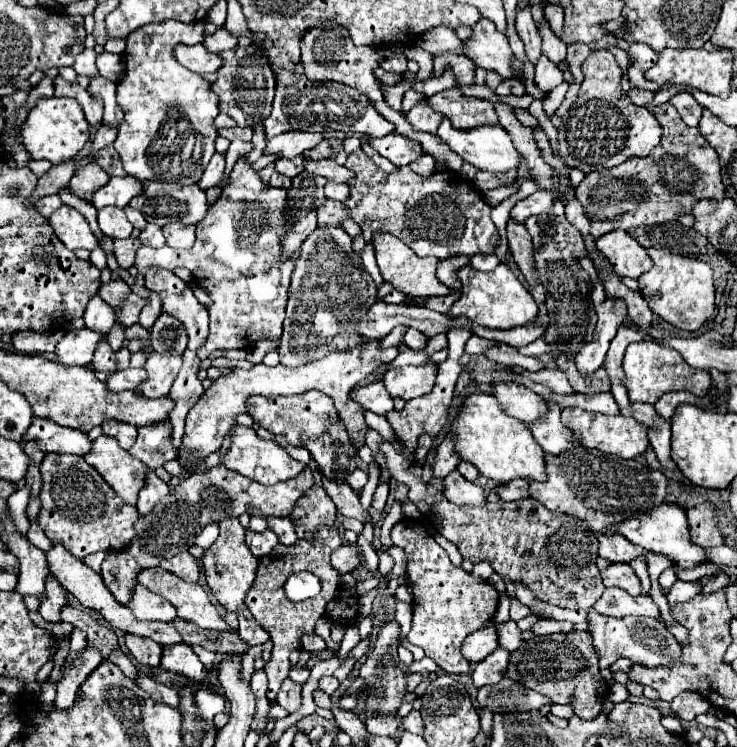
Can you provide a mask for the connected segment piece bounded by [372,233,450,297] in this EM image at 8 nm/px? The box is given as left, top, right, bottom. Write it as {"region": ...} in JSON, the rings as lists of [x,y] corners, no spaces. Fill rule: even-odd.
{"region":[[[376,233],[372,239],[374,251],[376,251],[376,261],[380,267],[380,273],[384,277],[384,281],[390,281],[394,285],[394,289],[402,291],[404,295],[410,297],[432,297],[432,295],[448,295],[450,289],[438,281],[436,277],[436,265],[438,259],[436,257],[416,257],[412,253],[412,249],[408,249],[406,243],[402,243],[398,237],[390,235],[390,233]]]}

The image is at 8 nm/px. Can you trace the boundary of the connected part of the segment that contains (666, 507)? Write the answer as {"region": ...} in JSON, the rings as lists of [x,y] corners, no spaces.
{"region":[[[662,503],[658,507],[654,507],[652,511],[622,521],[618,525],[612,525],[612,529],[606,531],[606,535],[612,533],[620,533],[624,535],[628,541],[632,541],[634,545],[640,545],[644,551],[652,551],[652,553],[660,553],[666,555],[676,567],[680,569],[694,569],[698,565],[708,563],[706,559],[706,551],[704,547],[692,543],[690,539],[690,529],[688,529],[688,521],[686,521],[686,511],[680,505],[672,505],[672,503]]]}

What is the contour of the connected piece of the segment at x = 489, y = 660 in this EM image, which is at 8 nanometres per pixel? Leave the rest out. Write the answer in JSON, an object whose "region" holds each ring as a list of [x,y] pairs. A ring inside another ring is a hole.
{"region":[[[498,647],[494,653],[490,653],[484,661],[480,661],[472,673],[474,687],[480,689],[480,685],[490,685],[498,683],[504,677],[504,669],[508,667],[508,657],[510,651]]]}

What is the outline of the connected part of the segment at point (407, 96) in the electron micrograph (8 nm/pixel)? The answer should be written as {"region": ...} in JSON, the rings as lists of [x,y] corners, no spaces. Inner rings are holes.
{"region":[[[408,89],[406,93],[404,93],[404,103],[402,103],[402,113],[408,113],[410,111],[410,107],[414,107],[416,103],[420,103],[420,99],[424,99],[424,93],[418,93],[416,89]]]}

